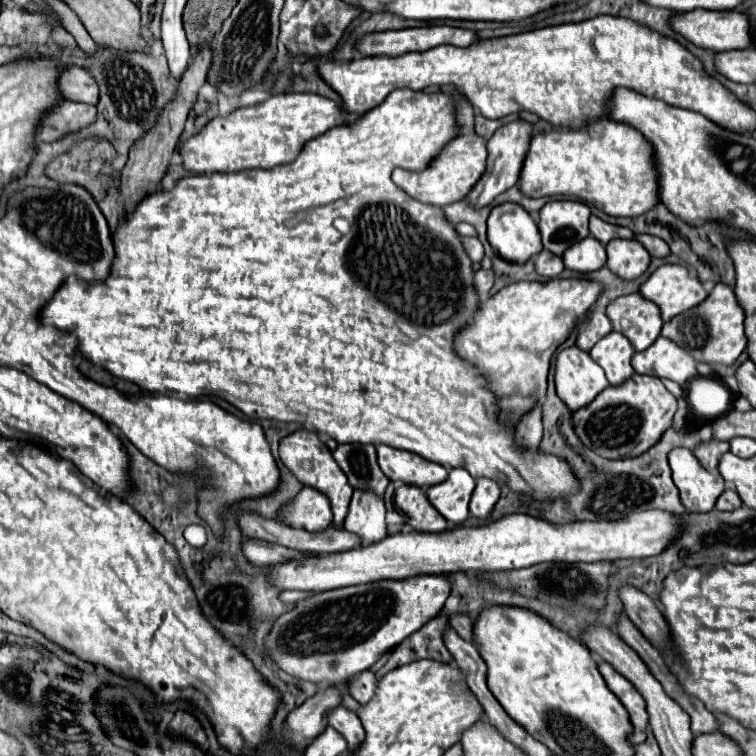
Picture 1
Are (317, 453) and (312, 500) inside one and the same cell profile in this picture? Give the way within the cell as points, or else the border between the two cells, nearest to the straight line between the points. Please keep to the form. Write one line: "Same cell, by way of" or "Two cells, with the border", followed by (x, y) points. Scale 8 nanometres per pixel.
Two cells, with the border (305, 486), (313, 487), (318, 491), (324, 492), (324, 495), (328, 497), (334, 514), (333, 526)

